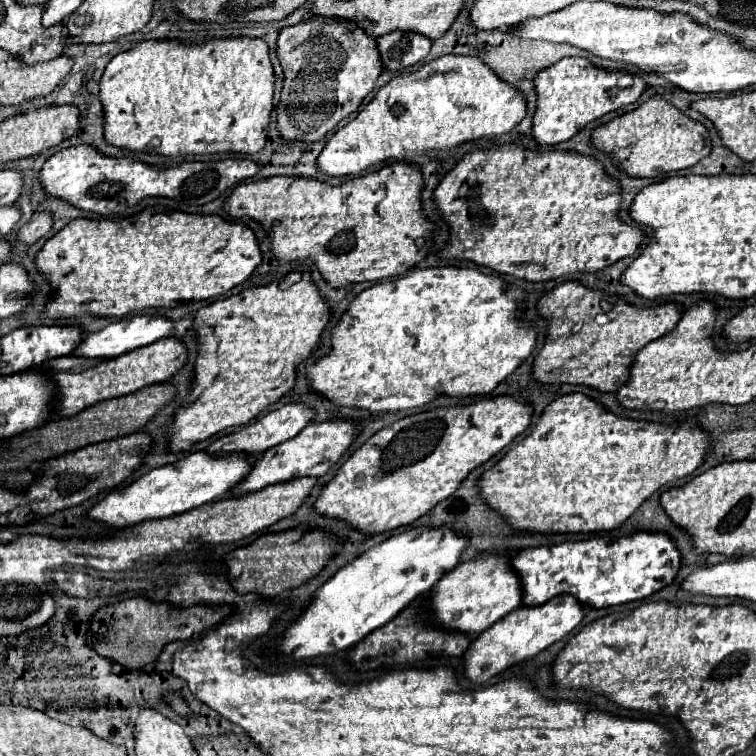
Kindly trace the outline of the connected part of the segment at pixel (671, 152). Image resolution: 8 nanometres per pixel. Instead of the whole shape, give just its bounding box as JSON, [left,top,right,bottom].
[592,95,712,177]

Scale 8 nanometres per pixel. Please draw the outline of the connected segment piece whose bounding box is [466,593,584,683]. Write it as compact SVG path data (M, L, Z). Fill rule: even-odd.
M568 593L556 595L544 605L536 605L536 607L522 605L512 613L508 613L504 619L496 621L490 629L486 629L482 635L478 635L470 643L466 651L466 677L478 683L488 681L490 677L498 675L506 667L520 663L524 659L530 659L542 649L550 647L554 641L560 641L572 629L576 629L582 619L584 619L584 605Z

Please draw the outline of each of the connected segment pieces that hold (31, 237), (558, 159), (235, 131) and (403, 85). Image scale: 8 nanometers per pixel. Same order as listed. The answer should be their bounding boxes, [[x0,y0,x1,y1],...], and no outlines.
[[18,211,54,245],[434,143,644,281],[100,37,274,155],[318,55,526,177]]

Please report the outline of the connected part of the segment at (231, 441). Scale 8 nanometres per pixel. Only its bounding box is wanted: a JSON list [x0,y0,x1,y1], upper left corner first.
[208,403,316,453]

